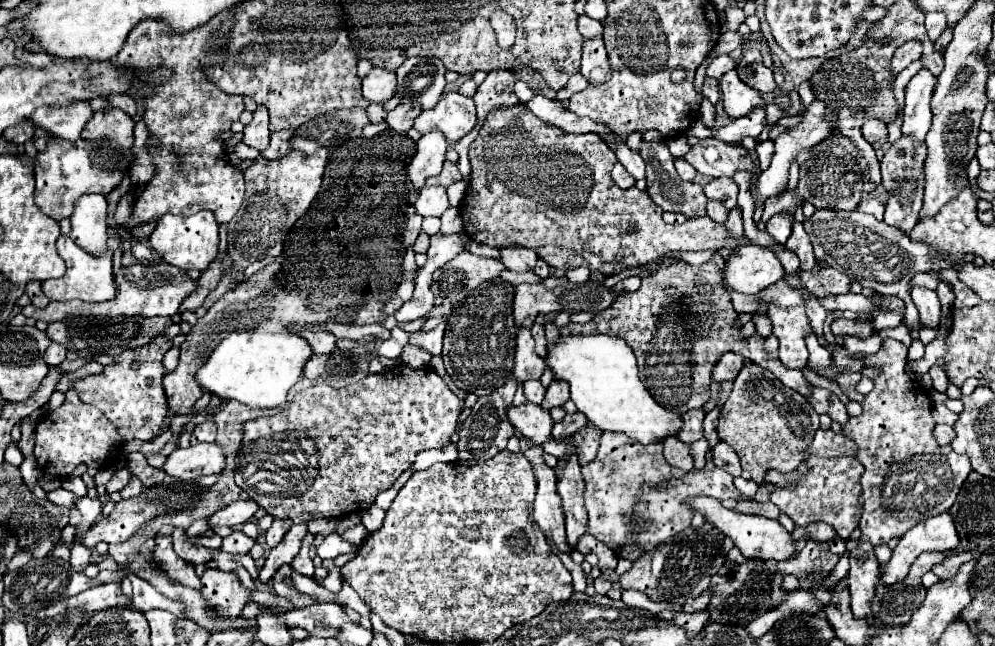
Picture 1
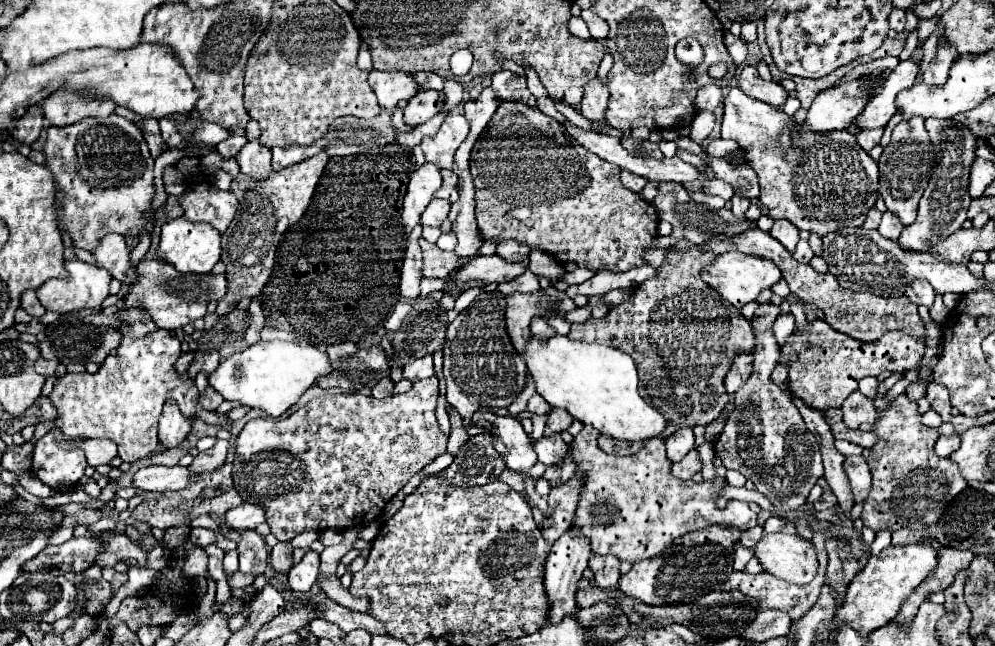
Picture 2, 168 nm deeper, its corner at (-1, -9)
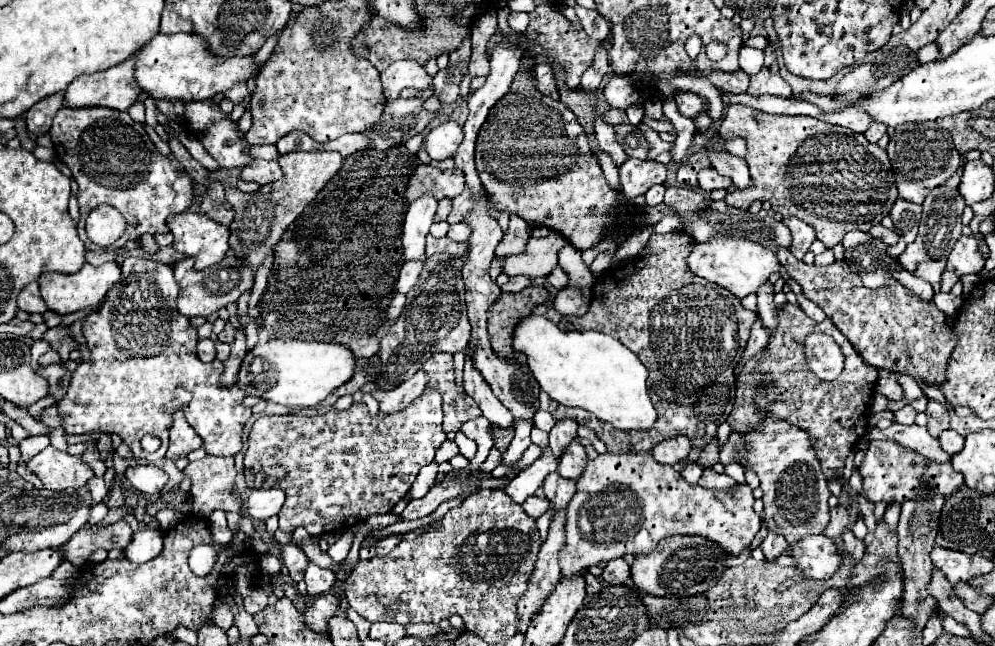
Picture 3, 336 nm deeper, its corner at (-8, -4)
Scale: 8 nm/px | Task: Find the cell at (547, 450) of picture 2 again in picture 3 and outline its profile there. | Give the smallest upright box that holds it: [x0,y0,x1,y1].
[557,441,587,479]

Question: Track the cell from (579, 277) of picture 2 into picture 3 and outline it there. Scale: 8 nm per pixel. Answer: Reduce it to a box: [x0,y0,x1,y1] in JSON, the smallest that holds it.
[547,267,569,289]

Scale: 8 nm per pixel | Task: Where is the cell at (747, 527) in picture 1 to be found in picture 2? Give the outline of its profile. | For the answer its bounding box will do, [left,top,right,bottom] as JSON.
[756,534,818,584]

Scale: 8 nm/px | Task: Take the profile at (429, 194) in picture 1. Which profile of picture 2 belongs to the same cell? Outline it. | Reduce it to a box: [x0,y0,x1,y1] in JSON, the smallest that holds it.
[422,198,450,226]

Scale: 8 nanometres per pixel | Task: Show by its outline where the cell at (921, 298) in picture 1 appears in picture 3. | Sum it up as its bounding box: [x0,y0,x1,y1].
[899,159,965,293]

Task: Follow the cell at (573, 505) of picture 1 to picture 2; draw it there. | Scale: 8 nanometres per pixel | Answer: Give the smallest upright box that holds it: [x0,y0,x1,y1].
[544,530,592,624]

